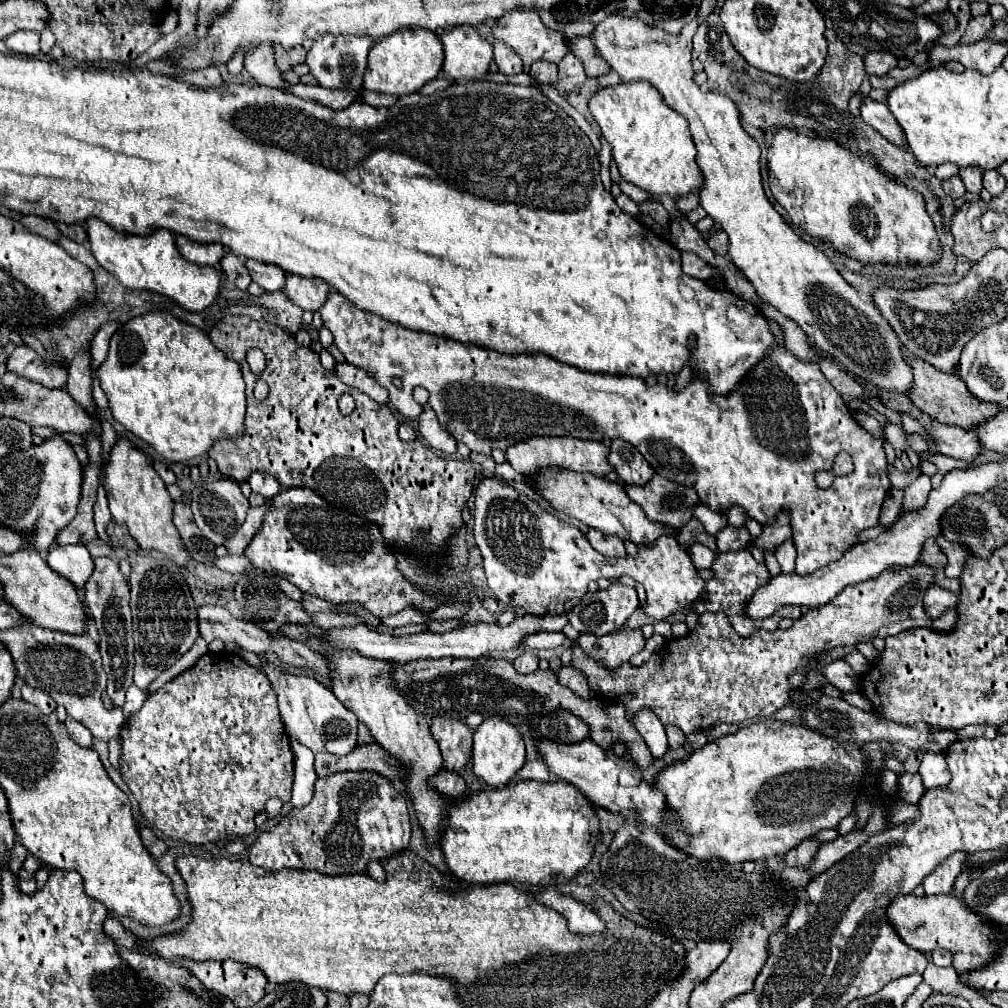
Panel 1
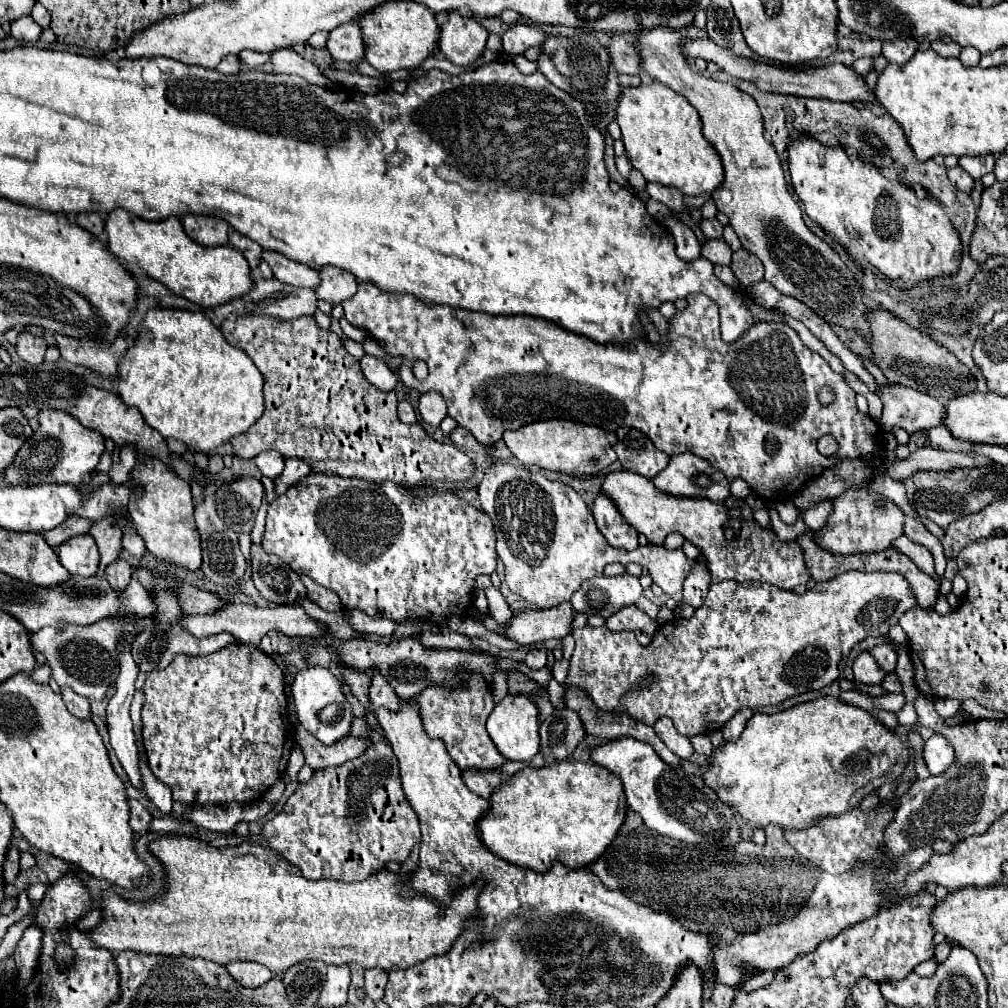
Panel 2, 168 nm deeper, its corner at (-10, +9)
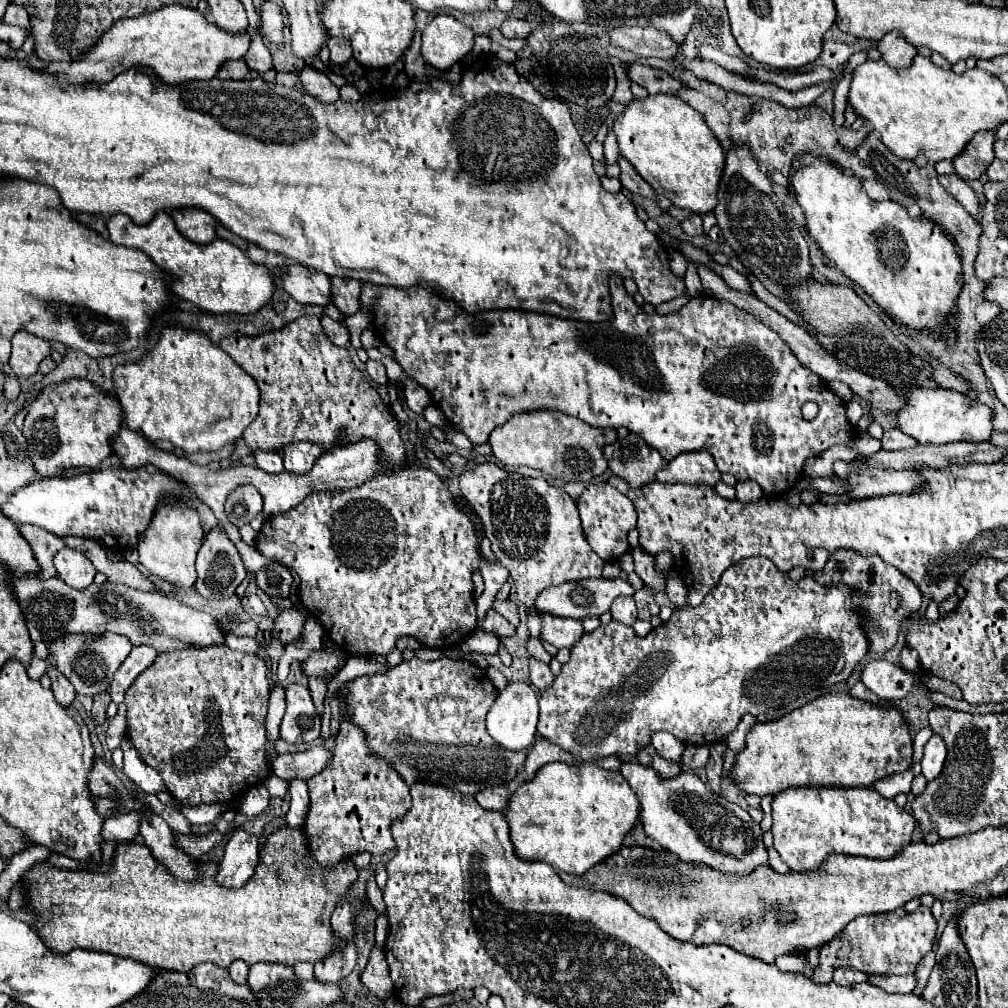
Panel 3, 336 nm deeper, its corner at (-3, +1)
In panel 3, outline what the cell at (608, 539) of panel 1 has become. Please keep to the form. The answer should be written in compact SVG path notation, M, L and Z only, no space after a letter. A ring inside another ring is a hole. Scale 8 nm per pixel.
M597 483L597 485L589 485L583 491L583 495L577 501L577 507L579 507L579 515L581 515L587 541L591 549L599 557L603 557L603 561L617 561L623 553L629 551L627 533L635 529L637 515L635 515L633 503L625 495L617 493L617 489L613 489L609 483Z

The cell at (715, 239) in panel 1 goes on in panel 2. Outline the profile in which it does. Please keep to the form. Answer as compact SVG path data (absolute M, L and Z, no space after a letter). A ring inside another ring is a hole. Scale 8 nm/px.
M702 219L700 229L708 239L722 239L722 225L716 219Z

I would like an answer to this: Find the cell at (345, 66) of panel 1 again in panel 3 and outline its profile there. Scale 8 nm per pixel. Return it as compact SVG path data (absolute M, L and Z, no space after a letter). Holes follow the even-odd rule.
M331 37L327 47L331 51L331 63L341 65L341 63L347 63L353 57L351 45L349 45L349 41L345 37Z

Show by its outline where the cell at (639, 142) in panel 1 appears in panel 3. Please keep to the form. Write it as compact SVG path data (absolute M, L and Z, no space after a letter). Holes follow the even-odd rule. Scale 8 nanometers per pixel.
M669 93L647 95L645 99L633 99L625 105L623 113L615 117L613 133L617 135L621 155L655 193L669 197L675 207L687 207L693 213L713 211L725 155L699 111Z

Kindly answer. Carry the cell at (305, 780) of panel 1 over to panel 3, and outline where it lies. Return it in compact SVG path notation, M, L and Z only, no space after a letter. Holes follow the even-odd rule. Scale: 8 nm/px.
M291 779L289 781L289 795L291 795L291 807L285 815L287 825L292 828L301 827L301 821L309 809L309 791L303 779Z

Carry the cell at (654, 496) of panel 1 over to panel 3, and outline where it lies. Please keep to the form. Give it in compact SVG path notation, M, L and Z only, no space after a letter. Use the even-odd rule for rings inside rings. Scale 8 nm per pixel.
M705 451L681 453L657 473L661 483L683 483L683 485L709 485L715 487L721 481L721 473L715 467L713 457Z

